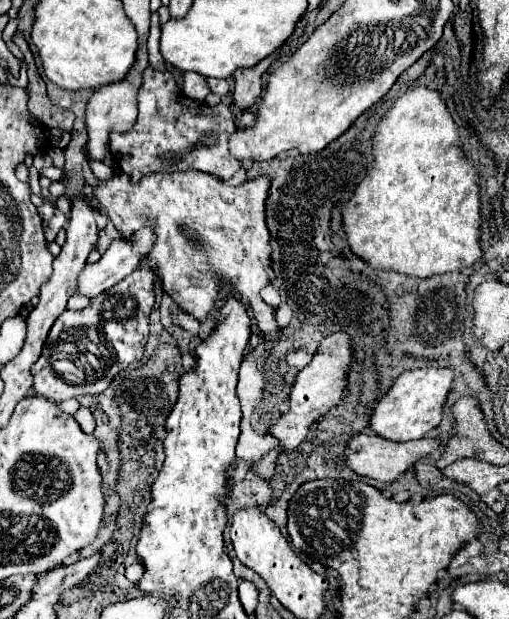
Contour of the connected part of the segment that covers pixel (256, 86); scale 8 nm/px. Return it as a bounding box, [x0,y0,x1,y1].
[233,55,273,109]

